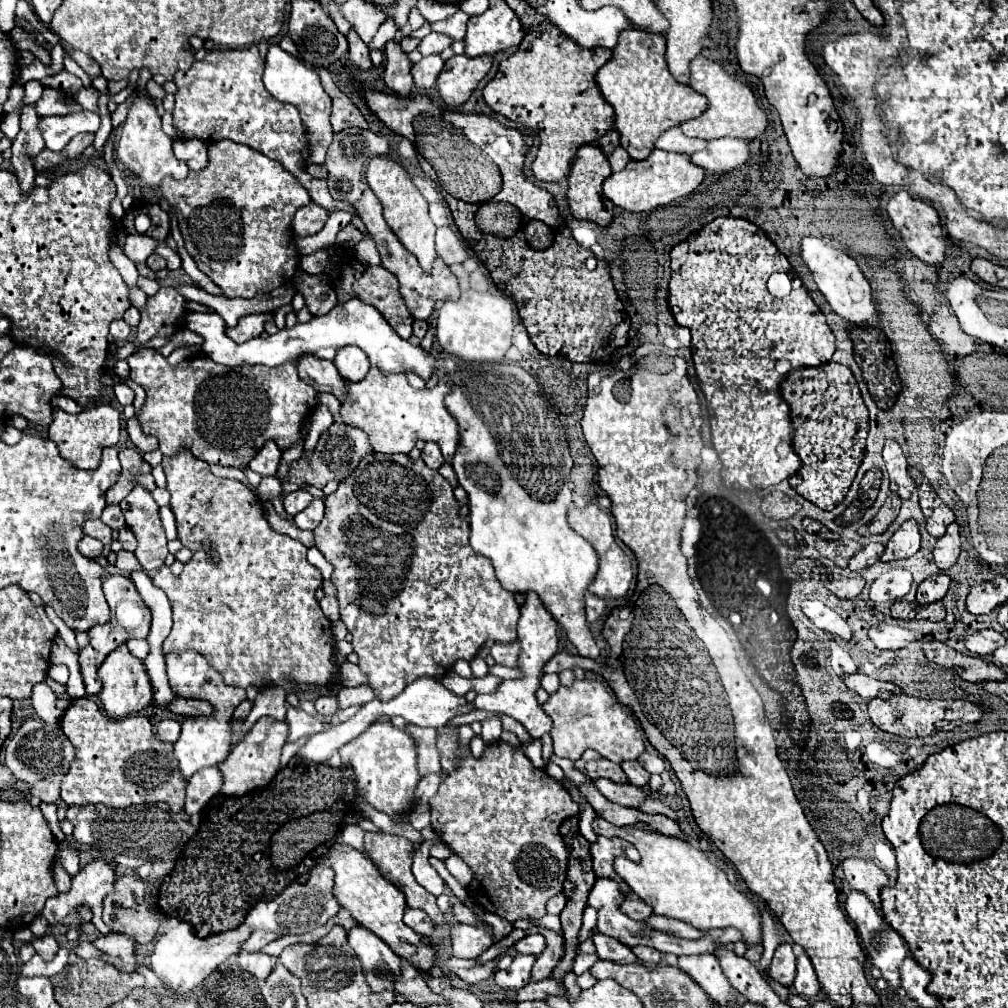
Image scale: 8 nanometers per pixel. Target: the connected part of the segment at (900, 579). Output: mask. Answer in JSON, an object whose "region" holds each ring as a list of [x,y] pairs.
{"region":[[[890,569],[870,585],[870,601],[900,601],[912,585],[912,573],[906,569]]]}

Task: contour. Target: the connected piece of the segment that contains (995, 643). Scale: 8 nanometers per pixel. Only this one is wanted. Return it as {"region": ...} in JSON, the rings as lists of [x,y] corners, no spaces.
{"region":[[[984,629],[984,631],[978,631],[970,637],[964,639],[964,647],[972,653],[972,655],[990,655],[996,647],[1004,645],[1006,639],[1002,633],[996,633],[994,629]]]}

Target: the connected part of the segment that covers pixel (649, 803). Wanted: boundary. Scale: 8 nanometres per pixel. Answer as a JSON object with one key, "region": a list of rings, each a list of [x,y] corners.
{"region":[[[648,797],[648,799],[646,799],[646,801],[644,801],[642,804],[642,807],[639,807],[639,810],[653,815],[663,814],[677,821],[677,815],[675,811],[666,806],[660,799]]]}

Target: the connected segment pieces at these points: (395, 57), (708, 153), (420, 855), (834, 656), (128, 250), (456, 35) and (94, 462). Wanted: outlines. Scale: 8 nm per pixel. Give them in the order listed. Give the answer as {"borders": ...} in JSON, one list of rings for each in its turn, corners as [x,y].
{"borders":[[[[388,41],[386,43],[386,69],[384,69],[384,81],[386,85],[396,93],[396,95],[410,95],[414,81],[410,75],[412,63],[406,57],[406,53],[402,51],[400,43],[396,41]]],[[[724,137],[708,141],[708,147],[704,151],[692,155],[692,163],[706,169],[706,173],[728,173],[748,163],[750,157],[752,151],[746,141]]],[[[414,847],[412,851],[412,873],[414,879],[432,895],[442,895],[444,893],[444,881],[442,877],[436,873],[436,869],[430,865],[428,861],[428,851],[422,851],[420,847]]],[[[832,647],[830,649],[830,665],[832,665],[836,675],[856,673],[856,665],[848,659],[848,653],[844,649],[840,649],[840,647]]],[[[126,235],[124,243],[124,253],[134,261],[134,263],[144,263],[148,255],[154,253],[154,247],[158,245],[156,239],[148,235]]],[[[458,9],[458,13],[454,13],[452,17],[448,17],[448,19],[444,19],[444,21],[436,21],[436,23],[432,23],[432,31],[436,31],[436,33],[444,33],[444,35],[452,37],[454,41],[456,41],[456,39],[464,39],[468,19],[470,19],[470,15],[464,13],[462,9]]],[[[96,405],[92,409],[84,409],[78,415],[70,415],[54,407],[52,419],[54,421],[48,429],[48,437],[58,445],[60,455],[78,469],[96,469],[100,465],[102,449],[116,445],[120,437],[120,413],[112,405]]]]}

